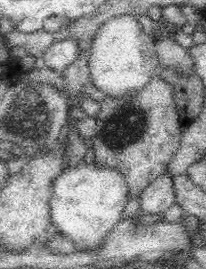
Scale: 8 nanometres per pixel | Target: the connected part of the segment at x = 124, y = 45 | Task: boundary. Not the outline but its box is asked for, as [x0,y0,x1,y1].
[88,16,158,99]

